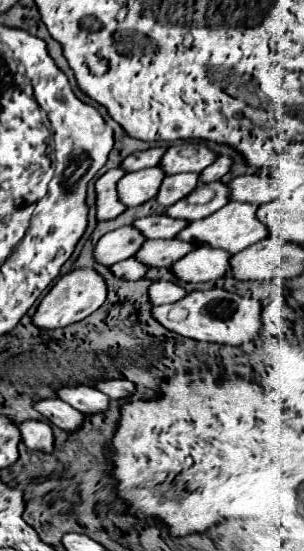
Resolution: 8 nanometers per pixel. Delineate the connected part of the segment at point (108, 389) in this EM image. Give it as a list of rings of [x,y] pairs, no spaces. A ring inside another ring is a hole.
[[[101,380],[95,384],[97,390],[101,390],[103,394],[107,394],[111,400],[119,400],[119,398],[127,398],[131,394],[137,392],[135,384],[129,380]]]

